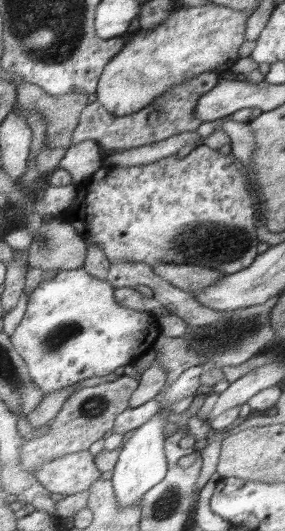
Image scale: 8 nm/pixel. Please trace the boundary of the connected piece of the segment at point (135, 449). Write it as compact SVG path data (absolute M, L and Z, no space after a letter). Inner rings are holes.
M195 366L195 368L187 368L173 384L163 386L163 390L159 392L157 400L159 400L159 410L153 418L149 418L141 428L137 428L133 432L133 436L125 442L117 466L115 466L115 474L113 474L113 482L115 482L115 490L119 496L121 504L135 504L139 500L143 500L147 496L147 492L157 486L165 476L167 476L167 456L165 456L165 440L163 438L163 428L169 424L169 414L173 414L173 404L187 398L187 396L195 396L195 390L199 386L199 374L201 374L203 366Z

